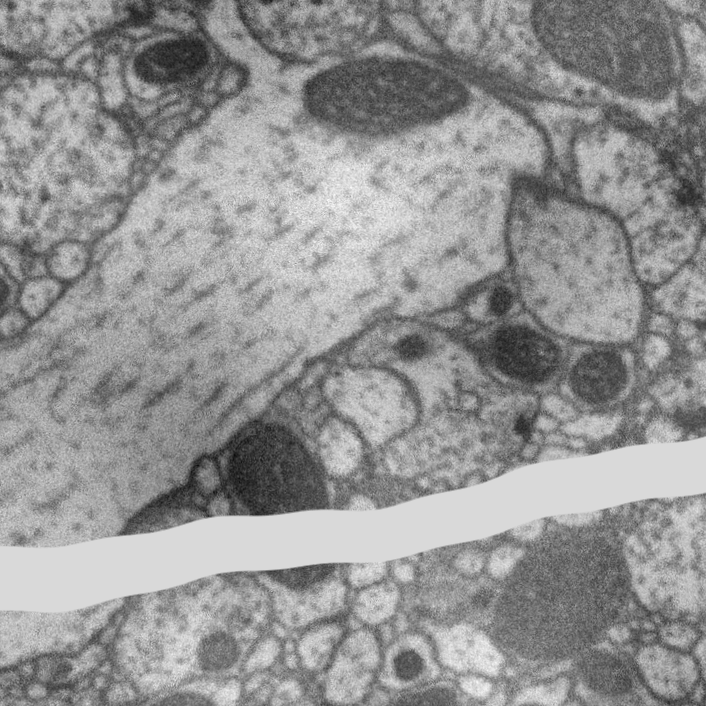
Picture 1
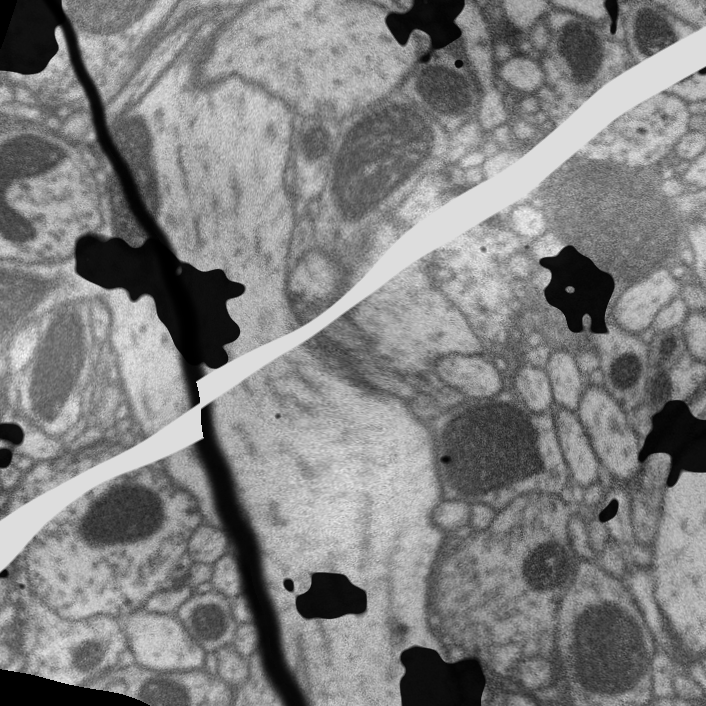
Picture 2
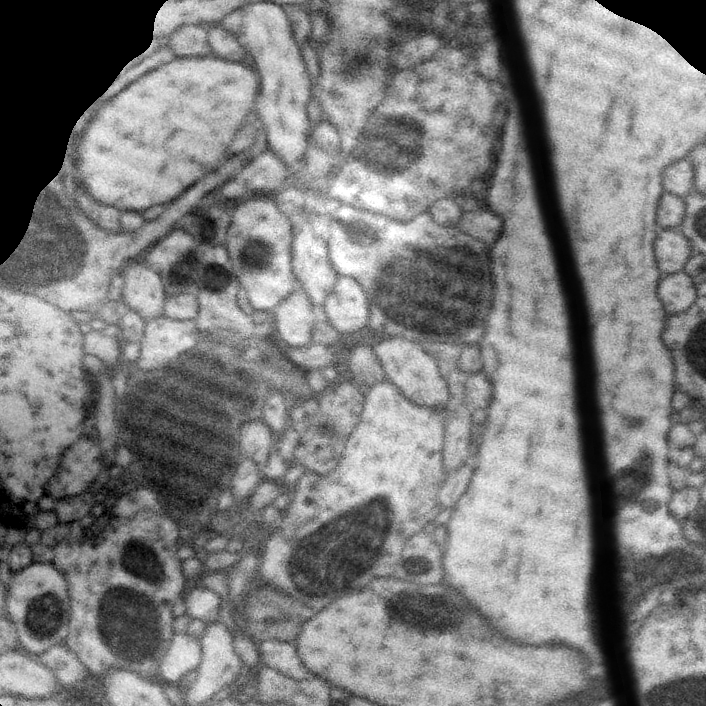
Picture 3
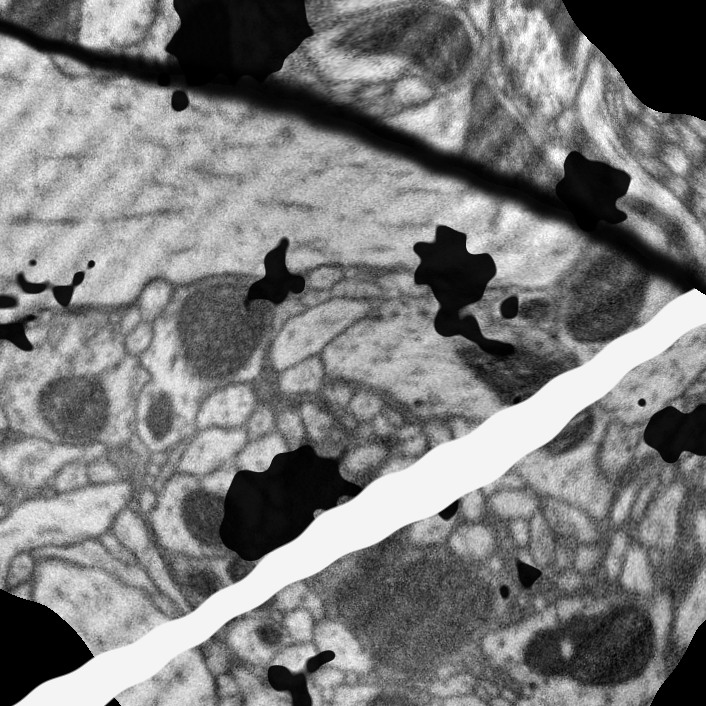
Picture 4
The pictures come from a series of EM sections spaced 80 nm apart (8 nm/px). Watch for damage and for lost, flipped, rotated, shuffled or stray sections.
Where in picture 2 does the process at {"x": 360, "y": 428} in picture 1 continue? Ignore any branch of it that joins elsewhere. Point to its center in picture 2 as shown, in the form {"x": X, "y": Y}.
{"x": 380, "y": 157}

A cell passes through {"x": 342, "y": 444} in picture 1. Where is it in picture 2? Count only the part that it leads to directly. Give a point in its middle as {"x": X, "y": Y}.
{"x": 475, "y": 376}

